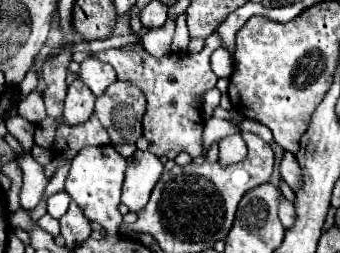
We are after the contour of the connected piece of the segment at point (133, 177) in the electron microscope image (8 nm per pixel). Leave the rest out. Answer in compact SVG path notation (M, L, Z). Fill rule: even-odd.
M136 151L128 159L128 169L122 187L122 203L134 213L144 209L162 171L164 167L156 155L152 155L150 151Z

